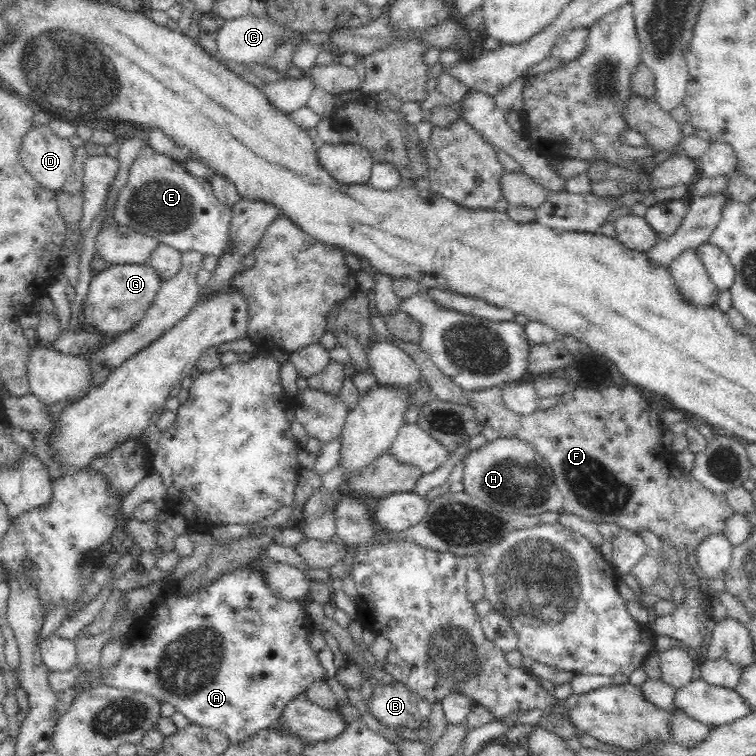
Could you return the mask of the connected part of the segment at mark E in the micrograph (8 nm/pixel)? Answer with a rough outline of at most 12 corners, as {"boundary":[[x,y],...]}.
{"boundary":[[146,145],[113,220],[179,250],[232,252],[232,210]]}

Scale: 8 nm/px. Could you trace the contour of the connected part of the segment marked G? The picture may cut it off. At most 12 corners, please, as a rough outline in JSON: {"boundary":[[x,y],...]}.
{"boundary":[[146,263],[91,278],[84,326],[112,340],[152,306],[160,275]]}

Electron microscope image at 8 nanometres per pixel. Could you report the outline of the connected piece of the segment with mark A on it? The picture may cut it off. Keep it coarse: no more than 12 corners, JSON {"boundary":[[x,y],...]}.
{"boundary":[[247,565],[168,594],[106,686],[230,744],[324,677]]}

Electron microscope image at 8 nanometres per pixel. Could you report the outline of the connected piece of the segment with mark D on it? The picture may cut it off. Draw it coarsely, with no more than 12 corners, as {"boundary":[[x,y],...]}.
{"boundary":[[32,123],[19,157],[36,182],[58,191],[76,149],[48,123]]}

